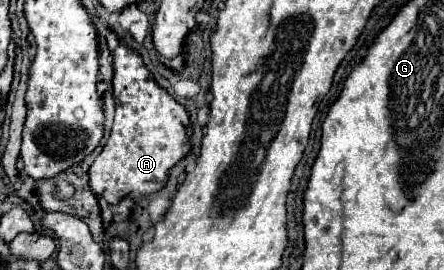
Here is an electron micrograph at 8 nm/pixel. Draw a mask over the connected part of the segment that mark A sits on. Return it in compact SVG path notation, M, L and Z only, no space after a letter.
M124 44L114 50L114 100L116 116L110 138L88 170L90 190L104 196L108 204L118 204L126 196L140 198L160 190L170 168L190 152L190 118L186 108L156 84L142 56Z

